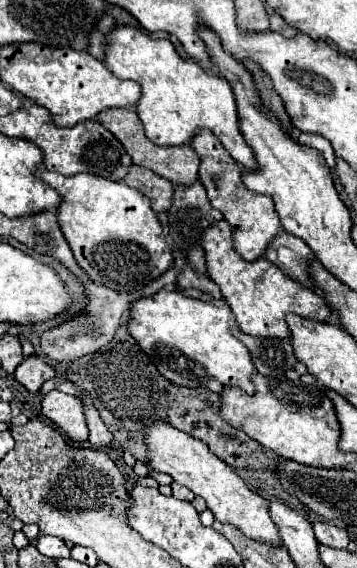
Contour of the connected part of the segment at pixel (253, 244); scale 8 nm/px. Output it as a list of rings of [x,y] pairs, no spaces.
[[[197,130],[195,136],[191,138],[191,146],[201,158],[199,180],[203,182],[203,186],[207,190],[209,202],[231,224],[233,248],[239,252],[239,256],[243,260],[261,258],[265,254],[267,242],[271,242],[273,236],[277,236],[277,232],[281,232],[281,222],[279,222],[279,216],[275,212],[273,200],[265,194],[255,194],[255,192],[245,188],[245,184],[241,182],[239,164],[229,156],[229,152],[221,146],[217,136],[211,134],[211,130]]]

